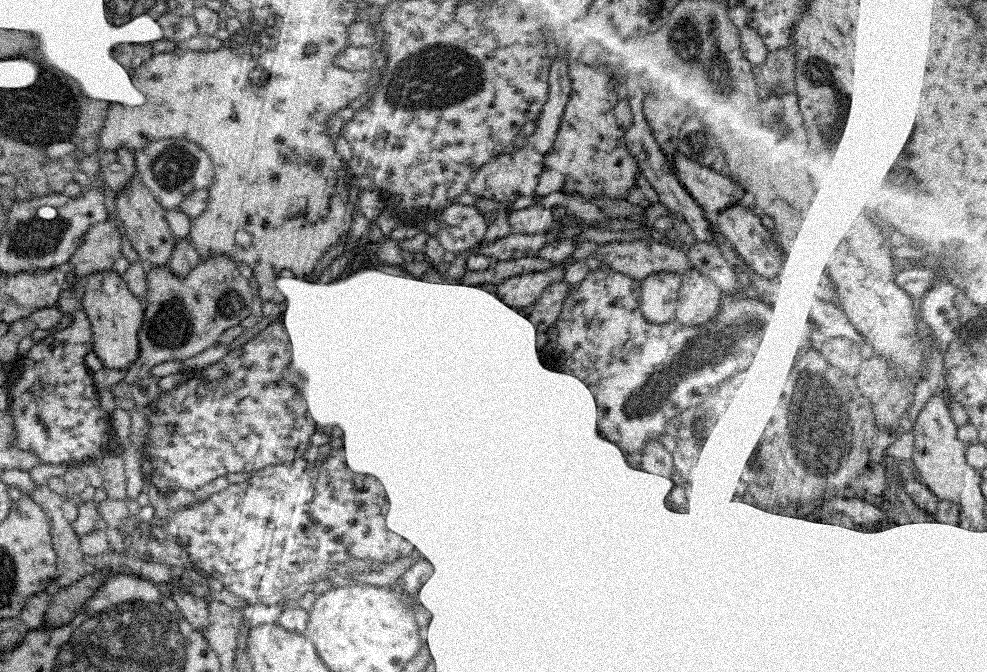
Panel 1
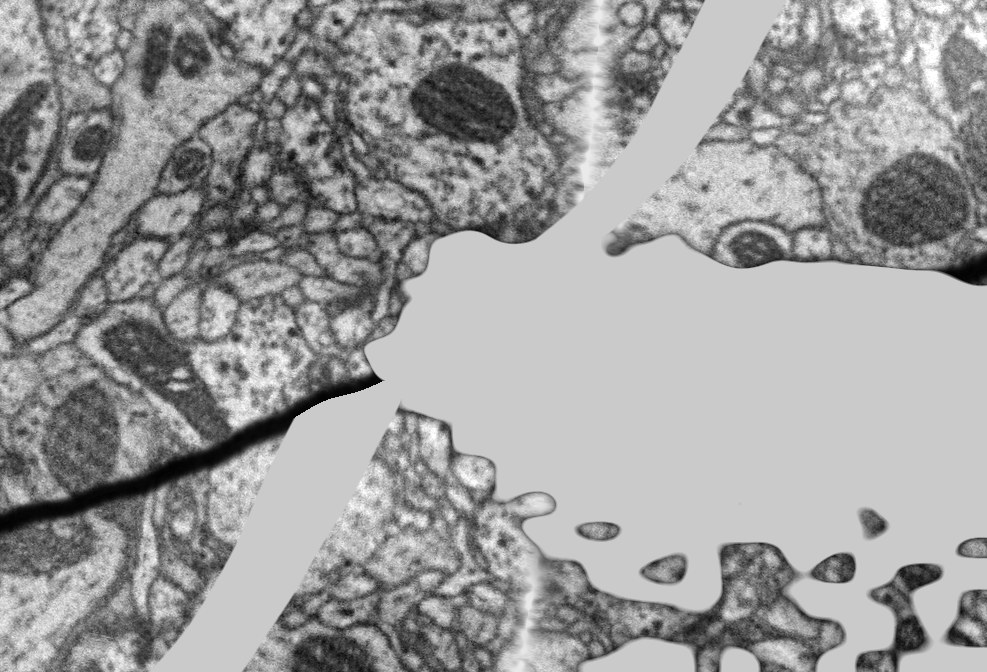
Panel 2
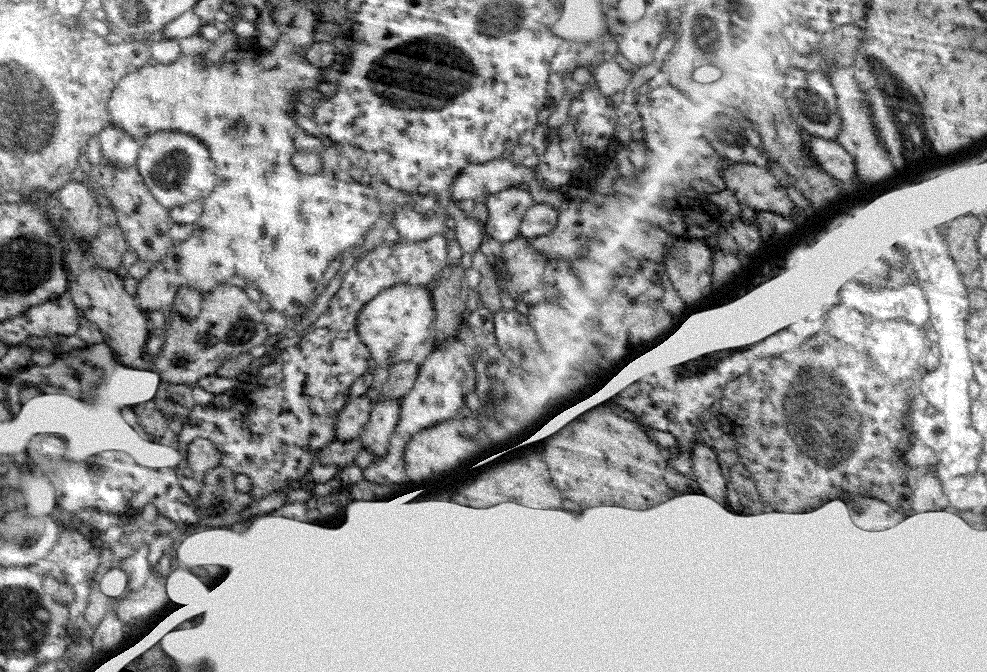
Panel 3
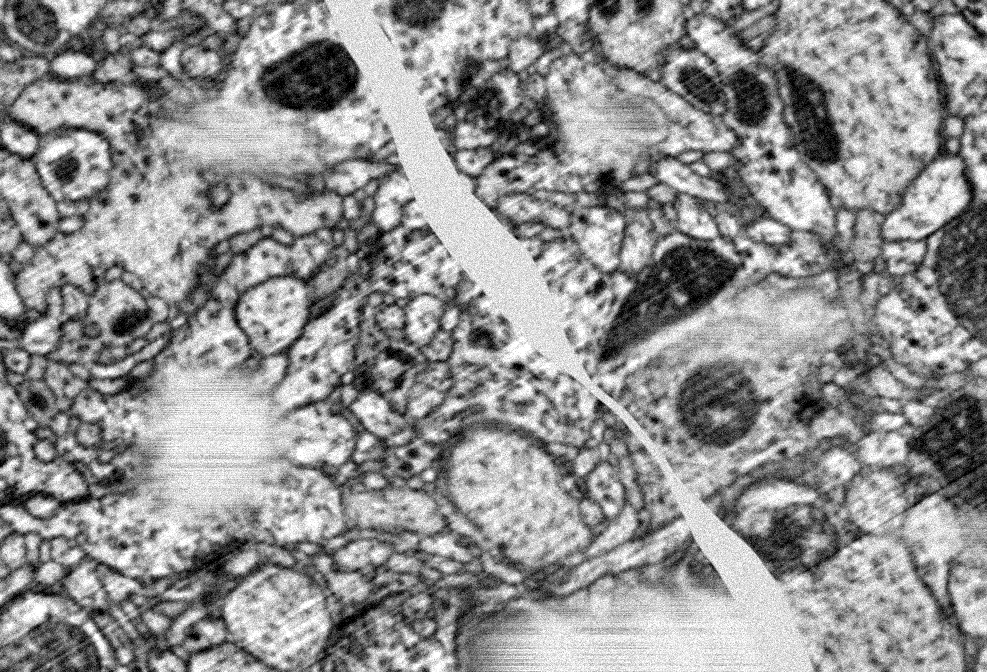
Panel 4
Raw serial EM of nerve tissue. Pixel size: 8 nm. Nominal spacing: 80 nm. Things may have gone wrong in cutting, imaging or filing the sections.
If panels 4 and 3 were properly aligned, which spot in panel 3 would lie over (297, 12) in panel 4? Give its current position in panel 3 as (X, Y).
(404, 6)

